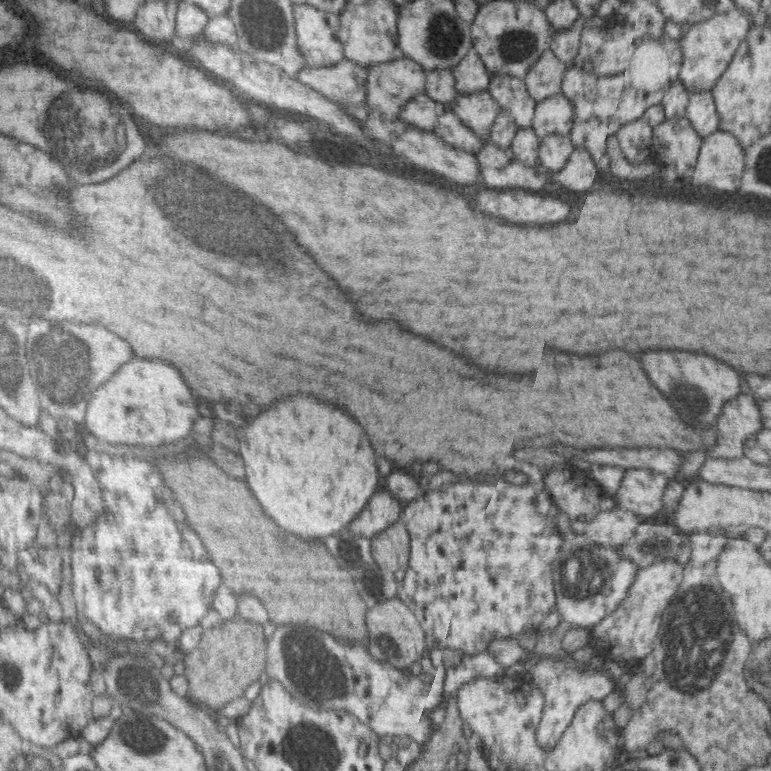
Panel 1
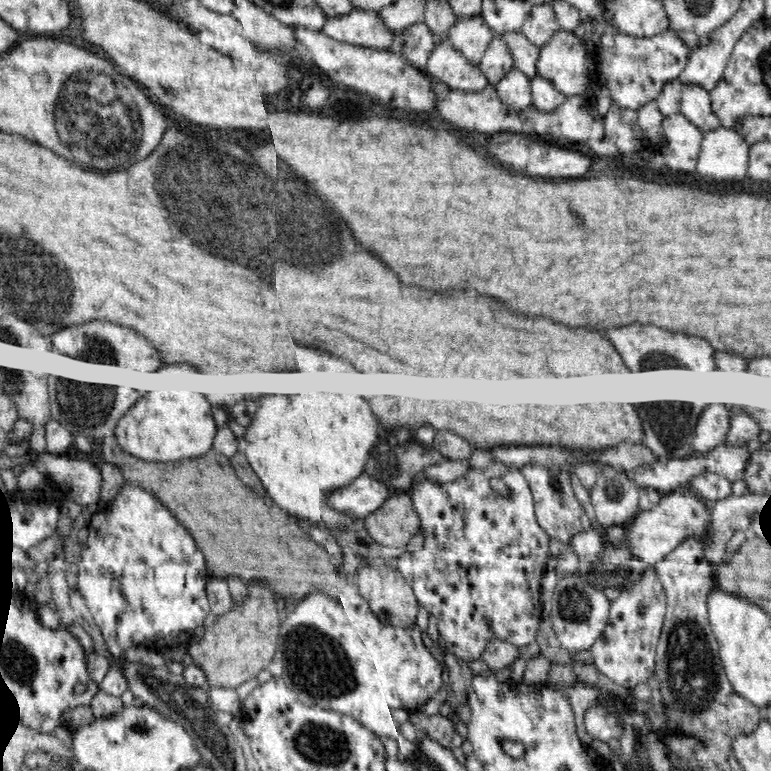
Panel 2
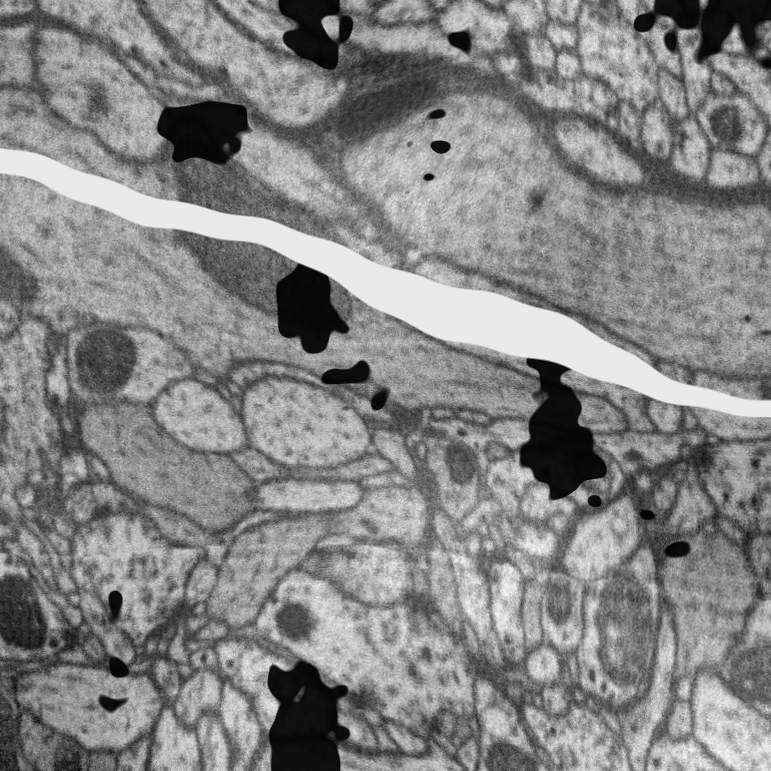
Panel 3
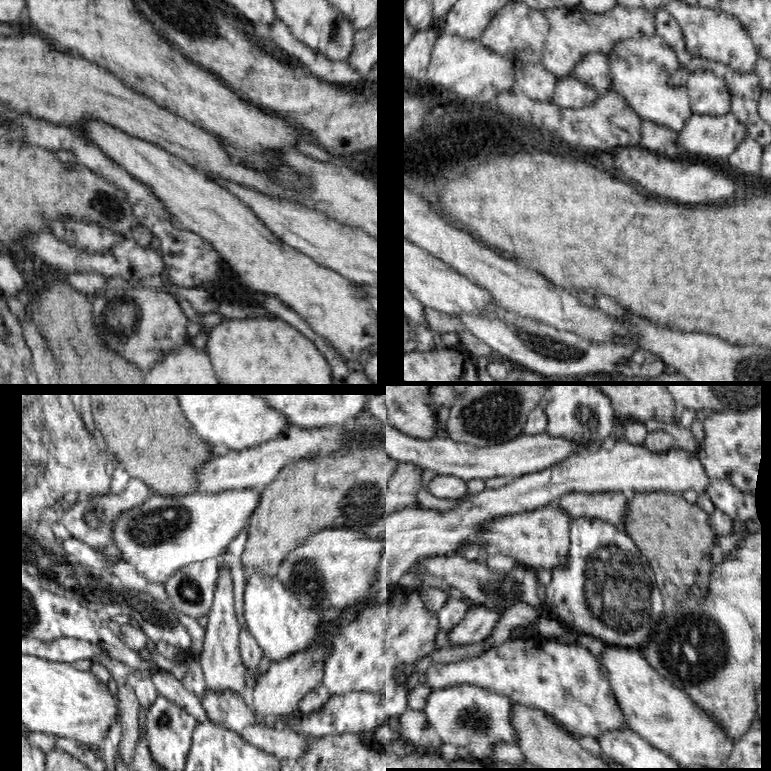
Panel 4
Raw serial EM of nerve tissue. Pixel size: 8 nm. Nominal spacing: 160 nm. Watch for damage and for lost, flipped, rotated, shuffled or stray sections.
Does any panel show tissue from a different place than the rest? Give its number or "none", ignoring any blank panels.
none

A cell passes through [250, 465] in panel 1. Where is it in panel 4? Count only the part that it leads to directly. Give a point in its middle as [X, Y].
[271, 364]

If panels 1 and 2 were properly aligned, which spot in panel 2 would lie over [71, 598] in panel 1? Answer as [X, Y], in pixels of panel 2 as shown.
[81, 603]

